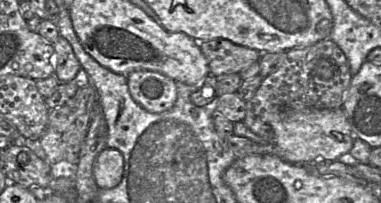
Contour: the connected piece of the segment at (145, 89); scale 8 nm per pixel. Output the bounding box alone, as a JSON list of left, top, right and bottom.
[127,71,177,113]

